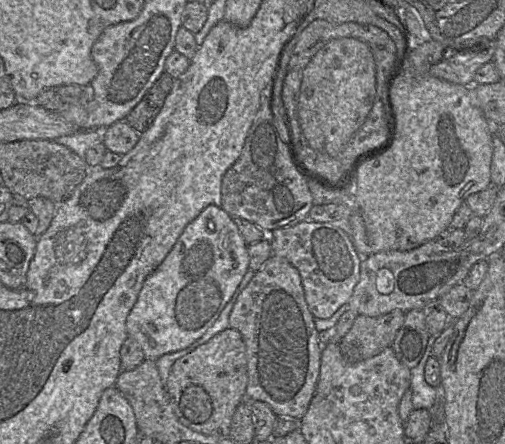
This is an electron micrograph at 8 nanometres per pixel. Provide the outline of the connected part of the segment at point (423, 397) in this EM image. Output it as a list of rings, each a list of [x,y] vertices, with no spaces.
[[[430,335],[427,341],[425,352],[416,367],[410,370],[413,409],[430,410],[436,397],[440,393],[440,388],[434,388],[427,384],[424,378],[424,367],[429,357],[432,356],[432,348],[435,338]]]

